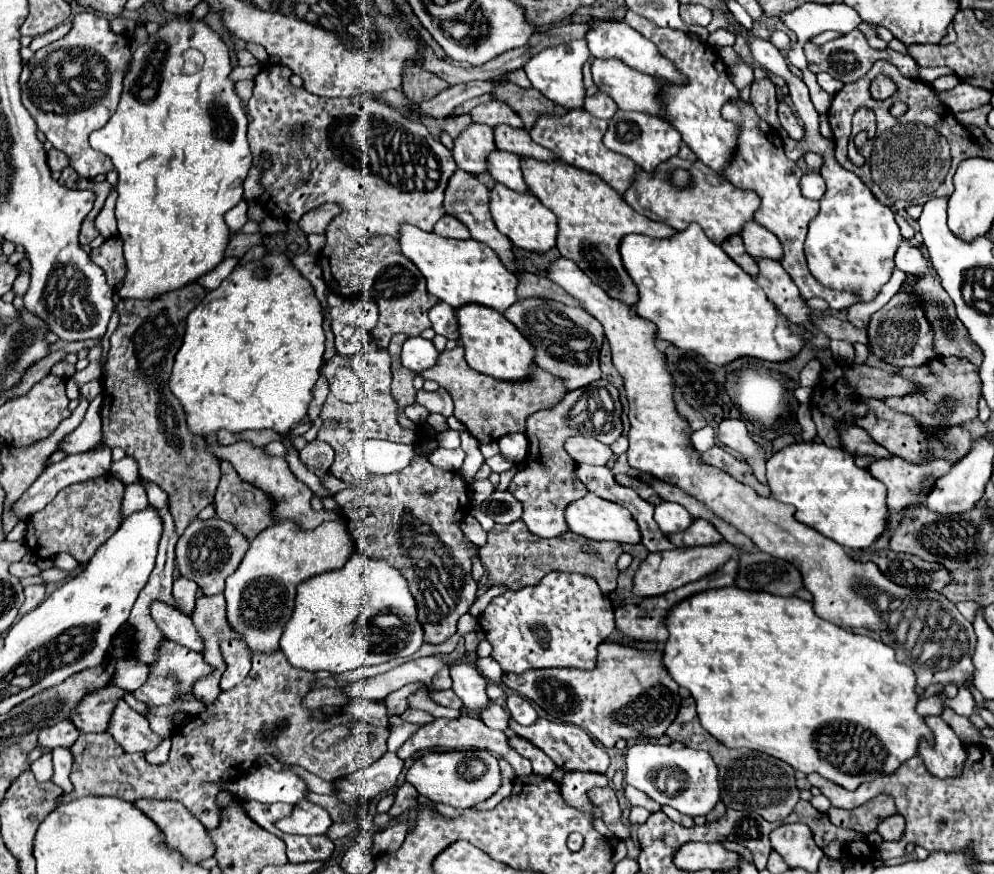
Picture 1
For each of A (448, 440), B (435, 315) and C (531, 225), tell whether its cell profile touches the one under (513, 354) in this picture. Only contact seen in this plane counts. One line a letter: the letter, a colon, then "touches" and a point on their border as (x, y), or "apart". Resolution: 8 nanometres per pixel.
A: apart
B: touches (457, 324)
C: apart

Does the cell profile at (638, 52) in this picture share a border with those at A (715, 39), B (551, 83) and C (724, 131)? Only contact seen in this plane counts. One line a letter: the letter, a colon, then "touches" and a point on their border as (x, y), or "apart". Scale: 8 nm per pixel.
A: apart
B: touches (588, 46)
C: touches (674, 66)

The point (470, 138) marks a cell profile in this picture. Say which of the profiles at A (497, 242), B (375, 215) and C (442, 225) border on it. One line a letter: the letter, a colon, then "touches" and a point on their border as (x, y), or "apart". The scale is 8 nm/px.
A: touches (466, 172)
B: touches (454, 159)
C: apart

